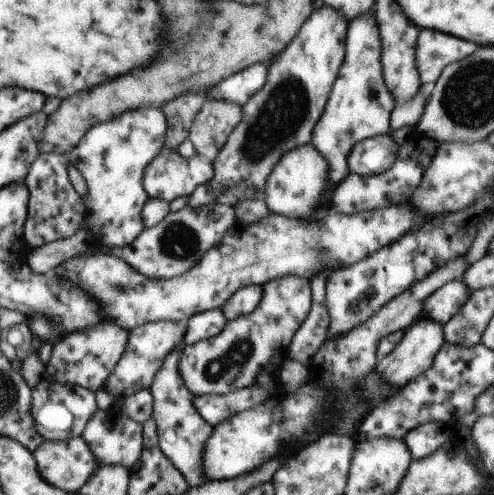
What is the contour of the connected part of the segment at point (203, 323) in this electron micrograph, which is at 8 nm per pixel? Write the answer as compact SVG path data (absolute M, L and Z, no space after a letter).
M213 309L192 316L192 320L185 324L187 333L184 342L186 345L194 345L220 334L226 326L226 318L220 309Z

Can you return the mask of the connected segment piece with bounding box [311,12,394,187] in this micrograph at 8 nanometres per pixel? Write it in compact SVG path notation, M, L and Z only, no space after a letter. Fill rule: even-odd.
M368 12L358 16L348 24L348 36L346 36L346 58L340 68L340 76L334 82L334 88L330 92L330 100L324 108L324 116L320 116L316 128L312 131L312 146L326 159L327 180L335 187L348 175L346 159L352 150L352 146L360 140L366 140L390 132L388 120L390 112L394 110L392 94L384 86L382 68L380 68L380 32L376 24L376 14Z

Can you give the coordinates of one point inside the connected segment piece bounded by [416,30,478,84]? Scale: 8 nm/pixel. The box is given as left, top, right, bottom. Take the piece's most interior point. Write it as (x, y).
(434, 51)

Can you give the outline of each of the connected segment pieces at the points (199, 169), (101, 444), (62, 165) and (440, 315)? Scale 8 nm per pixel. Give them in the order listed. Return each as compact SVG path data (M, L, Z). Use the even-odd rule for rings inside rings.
M164 146L143 174L143 187L150 199L167 203L207 183L214 176L213 163L198 154L187 159L177 149Z
M98 410L94 418L87 424L82 437L94 450L95 460L99 465L122 465L131 468L138 464L143 451L146 450L143 425L139 421L133 421L126 414L115 416L112 410Z
M50 152L40 154L32 164L25 179L29 200L23 237L28 248L40 248L54 240L71 239L83 224L85 215L83 198L69 182L68 163L68 156Z
M460 279L444 284L424 302L422 317L447 324L469 300L471 292Z

